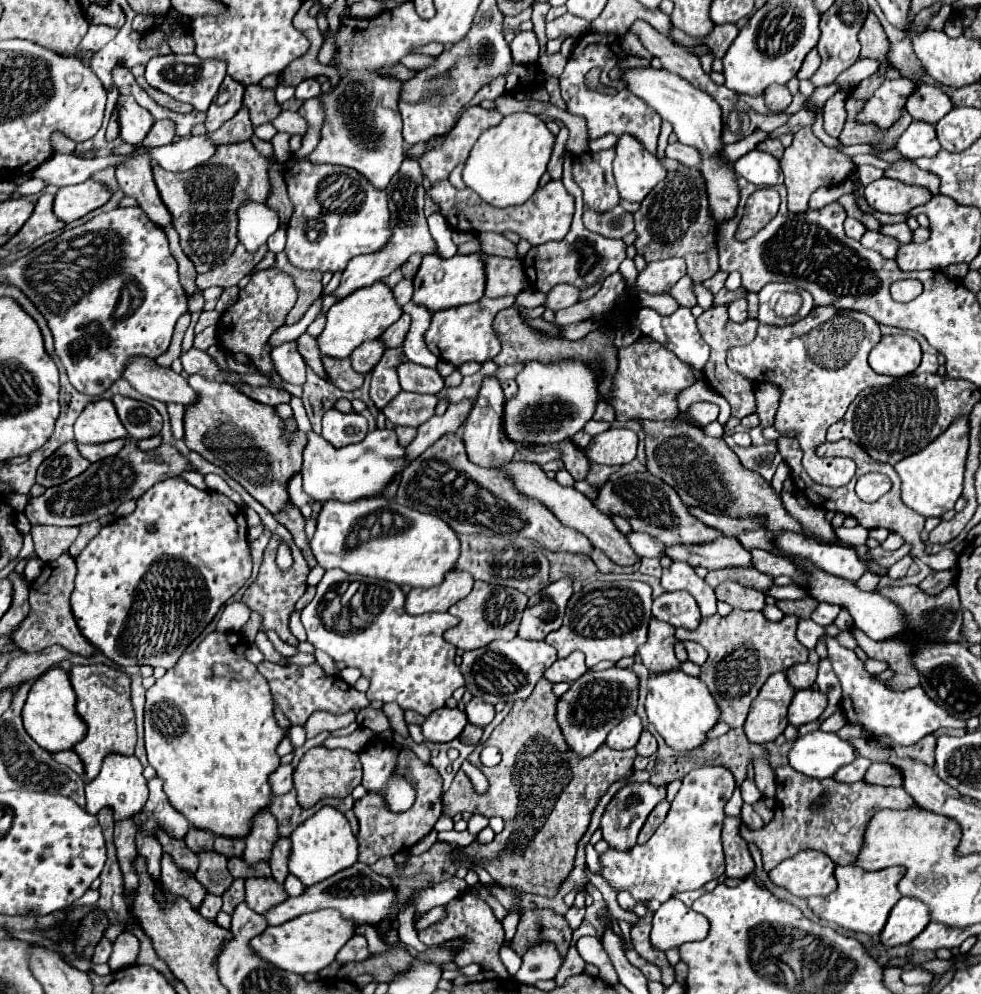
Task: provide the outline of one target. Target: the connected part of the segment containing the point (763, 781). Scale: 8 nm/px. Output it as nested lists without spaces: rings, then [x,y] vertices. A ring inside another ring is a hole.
[[[757,757],[753,761],[755,767],[755,783],[759,787],[759,791],[765,797],[773,797],[775,795],[775,783],[773,783],[773,773],[769,773],[769,761],[765,757]]]

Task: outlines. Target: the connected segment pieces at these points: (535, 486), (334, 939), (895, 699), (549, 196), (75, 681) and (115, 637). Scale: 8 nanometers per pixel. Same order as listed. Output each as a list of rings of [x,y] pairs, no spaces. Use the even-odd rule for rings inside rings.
[[[513,461],[507,467],[503,467],[501,471],[505,471],[515,481],[515,485],[521,493],[525,493],[525,495],[541,501],[543,505],[547,505],[559,517],[559,521],[563,525],[573,527],[579,533],[583,533],[587,539],[591,539],[591,545],[595,549],[601,549],[613,563],[617,563],[617,565],[635,565],[637,561],[641,561],[641,557],[635,555],[635,551],[629,547],[625,535],[619,533],[619,529],[613,525],[609,515],[605,515],[597,507],[593,507],[593,503],[583,493],[579,493],[577,489],[561,487],[555,479],[549,479],[543,473],[543,469],[535,463],[517,463],[517,461]]]
[[[321,909],[315,913],[299,915],[287,923],[277,927],[267,927],[261,935],[251,939],[251,947],[259,953],[265,961],[275,963],[279,969],[305,975],[305,973],[319,973],[327,965],[335,961],[339,949],[355,935],[357,923],[353,919],[343,919],[335,909]]]
[[[823,635],[823,639],[825,639],[825,647],[829,651],[829,661],[831,661],[835,675],[839,677],[841,687],[843,687],[841,707],[843,707],[849,723],[867,727],[867,731],[873,737],[887,735],[899,745],[913,745],[921,737],[935,733],[941,727],[957,727],[957,729],[965,727],[965,721],[953,719],[951,715],[947,715],[947,711],[943,711],[939,705],[935,705],[921,687],[907,689],[907,691],[891,691],[883,681],[873,679],[873,675],[863,669],[863,661],[857,659],[855,651],[845,649],[843,645],[839,645],[837,639],[829,635]]]
[[[449,181],[431,183],[427,195],[439,207],[439,213],[447,219],[451,228],[457,231],[465,231],[465,233],[513,231],[521,239],[529,241],[533,247],[549,243],[549,241],[561,241],[569,233],[571,219],[575,213],[573,195],[567,193],[567,189],[563,187],[561,181],[549,181],[547,185],[539,187],[535,191],[535,195],[531,195],[531,199],[527,199],[527,203],[515,205],[515,207],[505,207],[505,209],[491,207],[489,203],[483,203],[479,199],[479,195],[475,195],[475,191],[471,191],[471,189],[459,191]]]
[[[77,665],[71,669],[71,687],[77,697],[77,715],[85,721],[87,733],[73,751],[81,757],[85,765],[85,783],[93,781],[99,771],[101,763],[111,753],[133,755],[137,733],[135,733],[135,715],[131,707],[131,677],[127,673],[107,667],[107,665]]]
[[[171,477],[171,479],[165,479],[157,485],[153,485],[143,497],[139,497],[137,509],[131,515],[121,517],[121,519],[113,521],[111,525],[101,527],[101,531],[91,539],[91,543],[77,557],[77,579],[75,579],[75,591],[71,595],[71,611],[73,611],[73,617],[77,621],[81,635],[93,647],[97,647],[107,659],[111,659],[115,665],[121,665],[121,667],[151,665],[151,667],[171,669],[171,667],[175,667],[179,657],[187,651],[187,645],[191,645],[203,633],[203,629],[213,621],[213,617],[217,615],[221,605],[225,605],[227,599],[233,597],[247,583],[249,577],[251,577],[251,555],[249,555],[249,547],[247,547],[245,513],[229,497],[225,497],[217,491],[199,491],[197,487],[189,485],[185,479]],[[149,525],[155,525],[157,531],[149,533],[149,529],[147,529]]]

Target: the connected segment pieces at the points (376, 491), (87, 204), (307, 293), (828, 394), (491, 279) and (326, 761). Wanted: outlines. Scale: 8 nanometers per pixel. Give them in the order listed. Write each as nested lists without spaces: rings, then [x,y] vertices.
[[[299,397],[291,399],[291,407],[295,411],[299,431],[305,431],[309,437],[309,443],[303,451],[303,469],[301,469],[303,491],[315,497],[317,501],[337,499],[343,503],[353,503],[363,497],[383,495],[383,487],[387,487],[387,483],[391,483],[391,479],[395,479],[407,467],[407,451],[397,443],[397,435],[393,429],[369,431],[363,441],[335,449],[321,435],[315,435],[311,431],[311,423],[305,415]]]
[[[87,179],[77,185],[61,187],[55,197],[53,211],[61,221],[71,223],[71,221],[81,219],[83,215],[103,207],[111,199],[111,195],[113,195],[113,191],[107,185]]]
[[[281,251],[281,253],[277,255],[275,267],[281,269],[283,273],[291,275],[293,281],[295,281],[295,287],[297,287],[297,291],[299,291],[299,299],[297,299],[295,307],[291,309],[291,313],[287,315],[287,323],[293,325],[293,323],[297,323],[297,321],[305,315],[305,311],[313,305],[313,301],[321,297],[321,291],[323,291],[321,277],[323,277],[323,273],[321,273],[321,271],[303,271],[303,269],[293,267],[293,265],[289,263],[285,251]]]
[[[815,307],[807,319],[787,327],[773,327],[759,323],[757,337],[743,347],[727,351],[729,369],[745,375],[749,381],[775,383],[783,389],[779,411],[775,417],[775,429],[797,431],[797,441],[803,447],[803,465],[809,477],[821,485],[841,487],[855,475],[855,463],[849,459],[849,469],[843,467],[843,459],[821,459],[815,455],[815,447],[825,443],[827,429],[843,419],[849,403],[865,387],[893,383],[893,377],[875,373],[869,363],[869,351],[879,343],[879,323],[859,311],[839,311],[835,307]]]
[[[483,255],[485,269],[487,269],[487,297],[503,297],[503,295],[519,295],[525,289],[529,289],[529,279],[523,271],[523,265],[519,259],[505,259],[505,257],[489,257]]]
[[[313,747],[309,749],[303,759],[299,761],[293,781],[297,789],[297,801],[303,809],[313,807],[325,797],[347,797],[359,783],[361,783],[363,771],[359,767],[359,755],[347,749],[325,749],[325,747]]]

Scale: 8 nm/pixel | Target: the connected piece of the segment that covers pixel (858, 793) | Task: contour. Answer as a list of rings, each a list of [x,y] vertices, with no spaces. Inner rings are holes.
[[[789,765],[775,767],[777,795],[775,795],[775,815],[759,831],[751,831],[743,821],[739,835],[745,841],[753,841],[763,855],[763,869],[775,869],[783,859],[797,855],[805,849],[815,849],[827,853],[837,865],[851,865],[863,847],[863,829],[871,821],[877,809],[907,809],[913,807],[911,795],[903,787],[873,787],[869,783],[837,783],[833,779],[811,779],[799,775]],[[813,803],[821,803],[817,811],[811,811]]]

